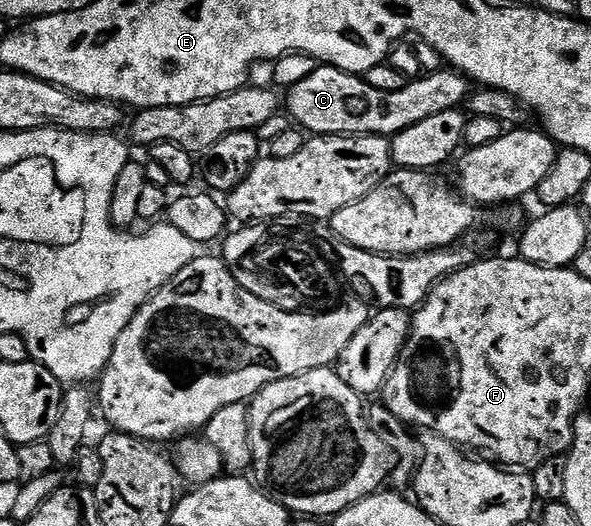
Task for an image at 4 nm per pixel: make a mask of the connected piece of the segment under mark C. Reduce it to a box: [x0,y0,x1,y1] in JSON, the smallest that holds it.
[285,64,472,139]

